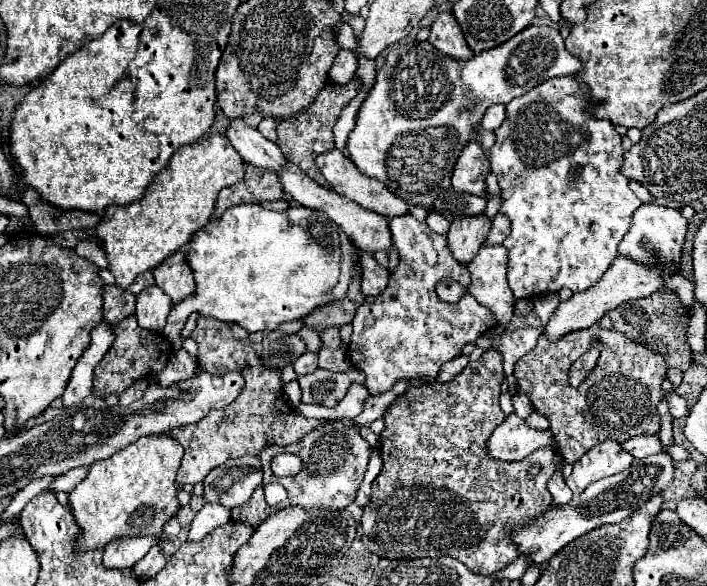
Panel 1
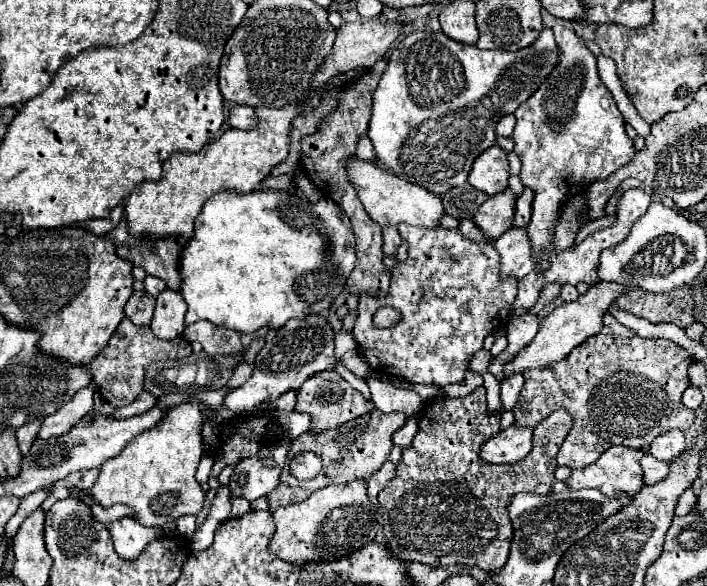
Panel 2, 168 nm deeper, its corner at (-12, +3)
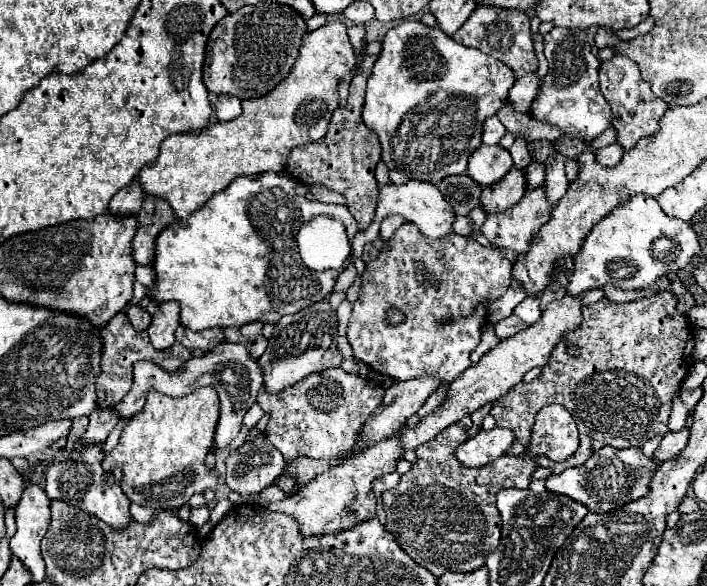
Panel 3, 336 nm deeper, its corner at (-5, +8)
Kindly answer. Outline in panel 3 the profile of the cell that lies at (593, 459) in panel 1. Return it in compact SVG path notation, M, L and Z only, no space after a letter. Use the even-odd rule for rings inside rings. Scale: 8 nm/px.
M603 446L593 452L593 456L577 468L567 468L565 472L551 474L547 478L547 490L565 494L581 504L585 504L591 512L609 512L631 500L637 500L649 492L649 478L653 476L657 464L643 456L641 448L625 448L617 450L611 446Z

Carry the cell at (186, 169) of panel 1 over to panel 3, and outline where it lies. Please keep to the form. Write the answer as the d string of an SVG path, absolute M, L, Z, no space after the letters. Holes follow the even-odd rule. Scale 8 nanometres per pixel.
M327 22L325 26L317 28L315 32L309 32L303 38L303 44L299 48L299 58L295 66L291 68L291 74L267 96L243 100L243 114L231 122L217 122L197 134L175 134L167 136L165 142L161 142L161 152L153 164L147 164L141 168L139 178L141 188L147 196L157 196L161 200L167 200L177 218L185 220L195 212L201 204L209 200L211 194L223 190L235 176L247 174L255 176L259 172L281 172L287 162L287 154L293 146L307 144L313 140L319 140L327 132L327 124L331 120L333 110L337 108L339 94L337 94L337 82L345 74L349 74L357 64L355 50L347 36L347 26L343 22Z

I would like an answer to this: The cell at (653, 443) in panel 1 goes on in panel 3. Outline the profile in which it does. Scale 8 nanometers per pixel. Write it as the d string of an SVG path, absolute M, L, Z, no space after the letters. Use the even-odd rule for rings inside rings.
M683 428L679 432L669 432L663 436L659 448L655 450L655 458L659 462L663 460L671 460L673 456L677 456L685 446L687 446L687 440L689 440L689 430Z

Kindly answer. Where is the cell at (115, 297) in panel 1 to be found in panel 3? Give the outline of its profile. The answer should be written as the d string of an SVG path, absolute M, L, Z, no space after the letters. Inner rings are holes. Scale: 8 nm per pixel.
M139 304L129 306L125 314L127 314L129 322L131 322L137 330L147 330L147 328L149 328L149 324L151 324L151 314L149 314L145 308L141 308Z

